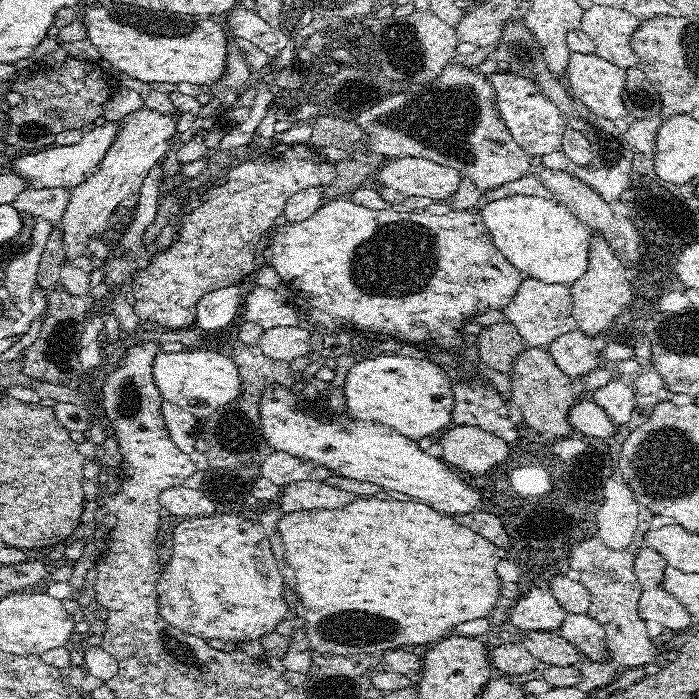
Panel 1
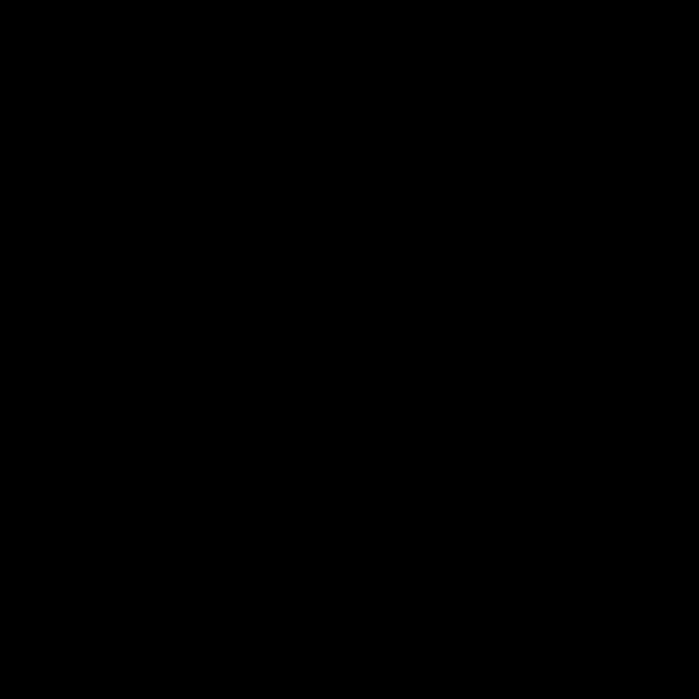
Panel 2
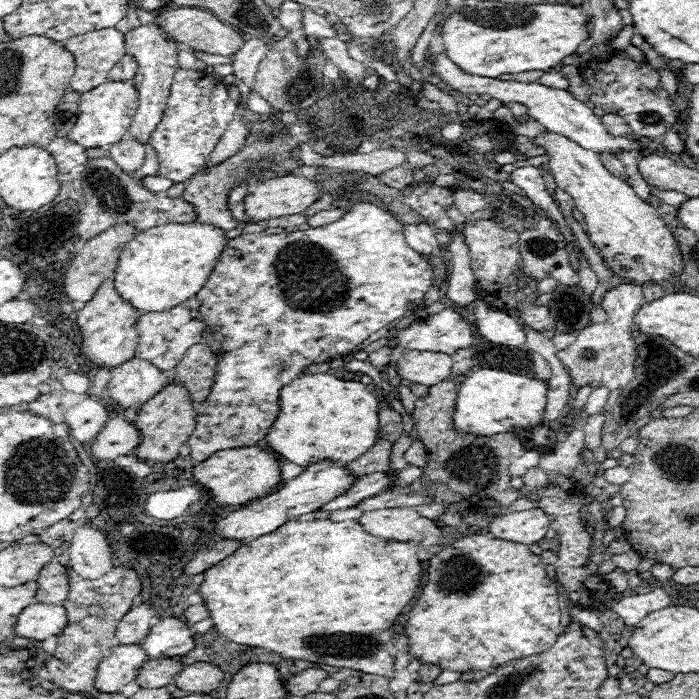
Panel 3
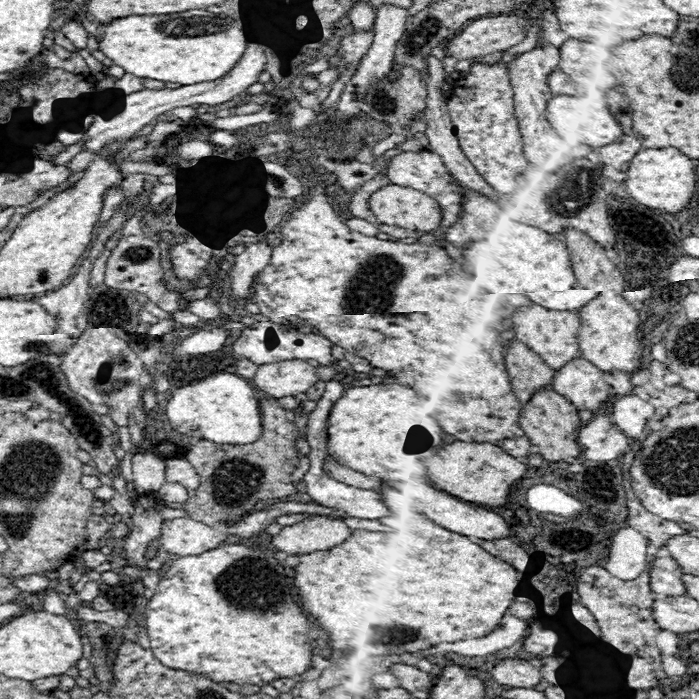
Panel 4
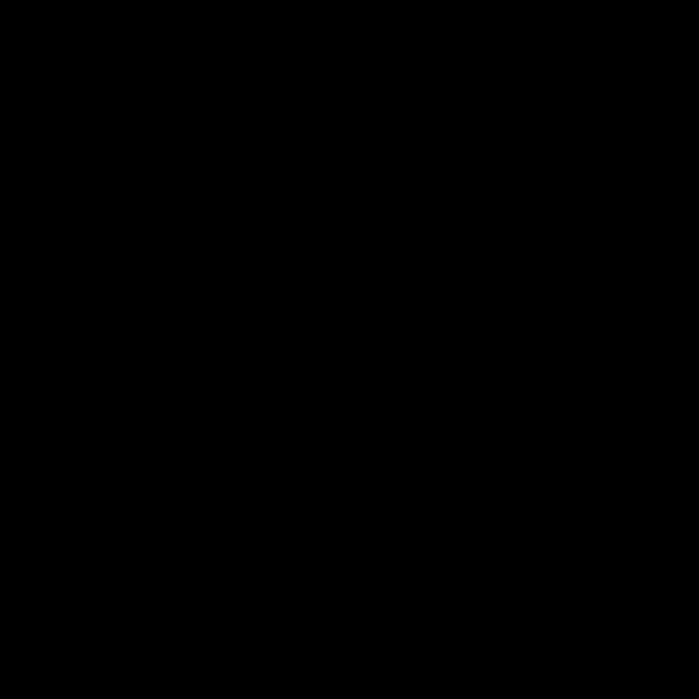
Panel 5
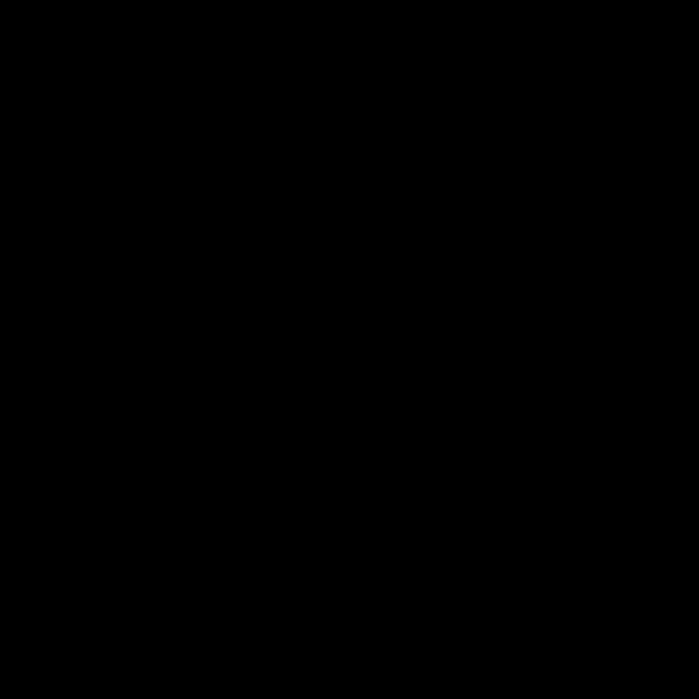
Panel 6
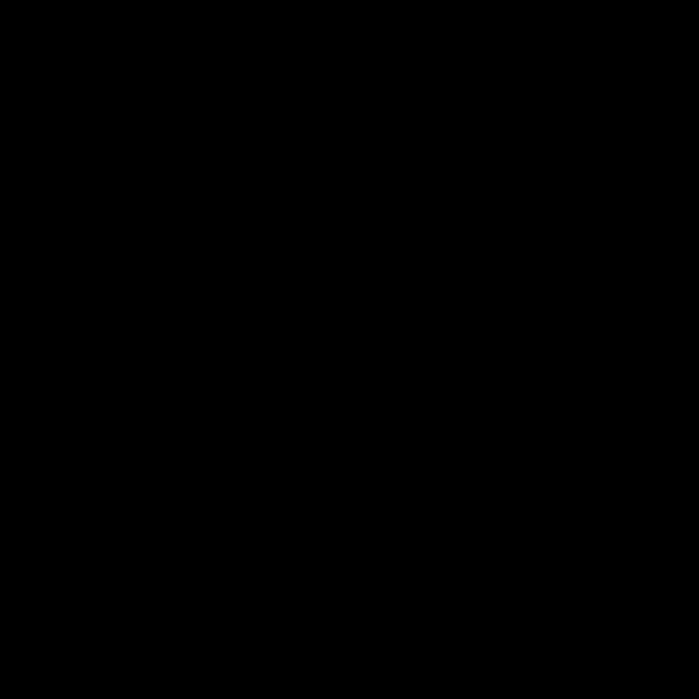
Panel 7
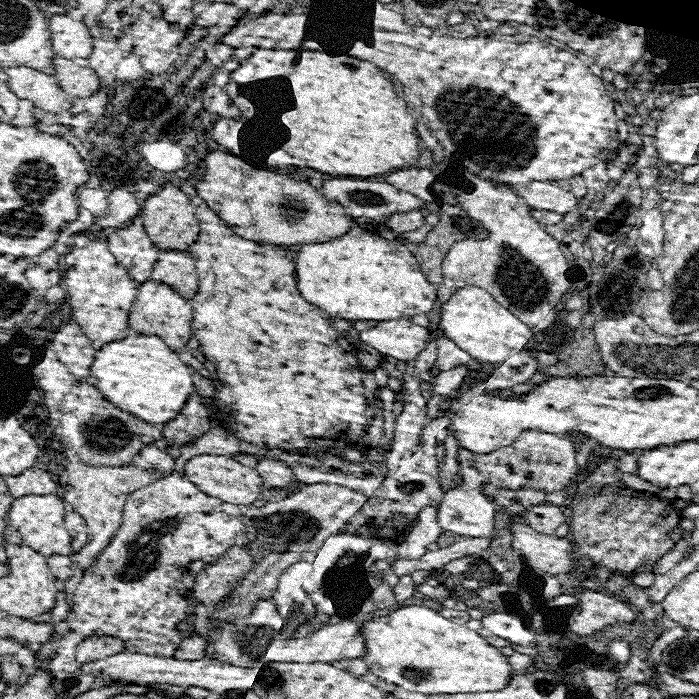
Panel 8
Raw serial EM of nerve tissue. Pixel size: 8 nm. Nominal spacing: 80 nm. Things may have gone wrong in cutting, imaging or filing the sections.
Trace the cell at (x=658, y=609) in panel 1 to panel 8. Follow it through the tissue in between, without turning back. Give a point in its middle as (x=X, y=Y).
(x=71, y=39)

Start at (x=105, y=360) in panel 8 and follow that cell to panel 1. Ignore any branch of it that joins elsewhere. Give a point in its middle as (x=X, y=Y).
(x=545, y=240)

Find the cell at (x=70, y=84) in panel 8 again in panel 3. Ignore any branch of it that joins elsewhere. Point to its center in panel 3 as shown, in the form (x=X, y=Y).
(x=52, y=580)

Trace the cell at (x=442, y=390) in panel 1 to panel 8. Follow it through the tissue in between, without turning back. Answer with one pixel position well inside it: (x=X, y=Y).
(x=367, y=274)

